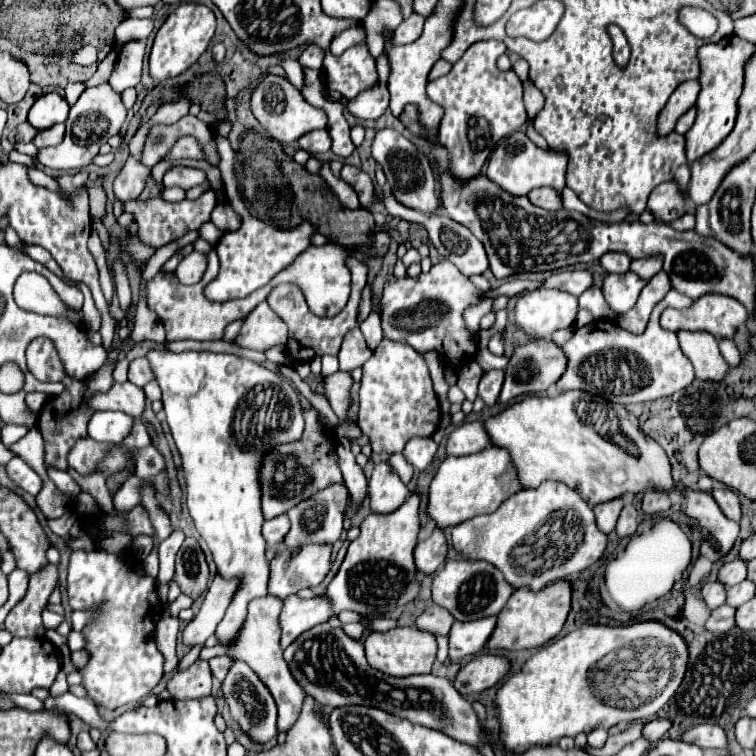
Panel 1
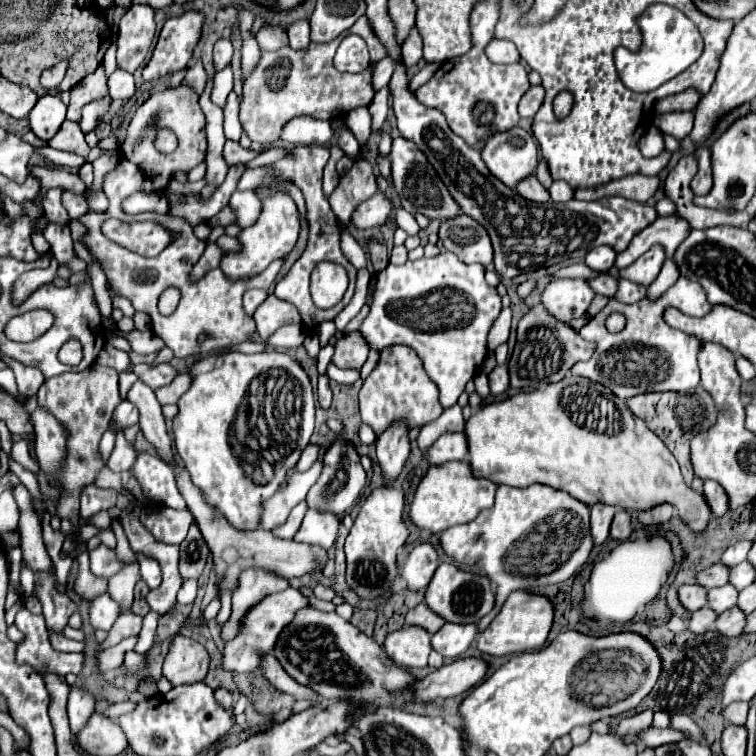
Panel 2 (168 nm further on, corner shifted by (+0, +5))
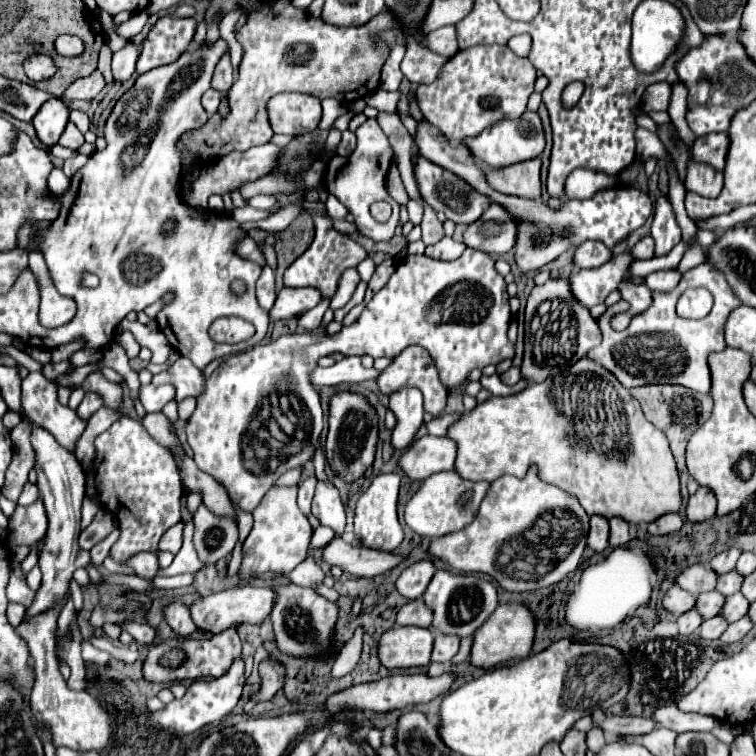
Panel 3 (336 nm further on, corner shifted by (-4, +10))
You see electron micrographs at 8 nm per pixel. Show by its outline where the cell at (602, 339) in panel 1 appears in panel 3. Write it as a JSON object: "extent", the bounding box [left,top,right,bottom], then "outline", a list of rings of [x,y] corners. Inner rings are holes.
{"extent":[587,263,741,393],"outline":[[[709,263],[699,265],[687,271],[673,291],[653,293],[653,305],[645,313],[635,315],[625,331],[615,331],[611,327],[611,317],[629,309],[623,309],[623,301],[609,307],[607,313],[597,319],[599,329],[603,333],[603,341],[597,349],[591,349],[587,357],[607,367],[627,389],[649,383],[675,383],[699,393],[711,393],[711,371],[707,365],[707,357],[709,353],[727,347],[723,327],[729,313],[739,305],[741,301],[733,297],[733,289],[729,289],[725,277],[721,277],[721,273],[717,273],[717,269],[713,269],[713,265]],[[689,287],[709,287],[709,293],[713,293],[715,305],[705,319],[681,319],[675,313],[677,299]]]}

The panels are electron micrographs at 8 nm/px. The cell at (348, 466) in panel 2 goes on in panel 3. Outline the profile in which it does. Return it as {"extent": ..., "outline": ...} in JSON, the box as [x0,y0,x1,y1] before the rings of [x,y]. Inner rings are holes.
{"extent":[325,391,379,483],"outline":[[[351,391],[335,393],[329,403],[329,433],[325,439],[327,459],[335,475],[339,475],[347,483],[353,483],[357,477],[363,477],[365,469],[371,467],[375,461],[377,439],[379,439],[379,417],[369,399]]]}

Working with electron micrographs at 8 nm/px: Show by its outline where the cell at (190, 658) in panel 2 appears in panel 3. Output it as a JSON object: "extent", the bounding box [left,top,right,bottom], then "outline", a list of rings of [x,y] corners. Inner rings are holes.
{"extent":[163,601,197,637],"outline":[[[173,601],[169,605],[163,607],[163,619],[167,621],[169,627],[173,627],[173,631],[177,635],[183,635],[183,637],[189,637],[193,635],[193,631],[197,629],[193,625],[193,619],[191,619],[191,613],[189,613],[189,607],[183,603],[183,601]]]}

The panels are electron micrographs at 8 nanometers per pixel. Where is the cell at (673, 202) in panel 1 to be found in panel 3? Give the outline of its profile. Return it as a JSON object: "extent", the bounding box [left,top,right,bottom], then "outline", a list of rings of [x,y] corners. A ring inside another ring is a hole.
{"extent":[693,133,729,171],"outline":[[[709,133],[695,141],[693,157],[723,171],[727,151],[729,151],[729,133]]]}

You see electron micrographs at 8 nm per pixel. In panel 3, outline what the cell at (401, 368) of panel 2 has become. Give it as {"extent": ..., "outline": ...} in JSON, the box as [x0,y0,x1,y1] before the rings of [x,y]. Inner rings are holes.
{"extent":[379,345,447,415],"outline":[[[417,345],[405,349],[395,357],[395,361],[383,371],[379,377],[379,393],[391,395],[403,385],[419,387],[425,397],[425,411],[439,415],[447,403],[447,389],[441,385],[437,377],[437,367],[433,365],[433,357]]]}

